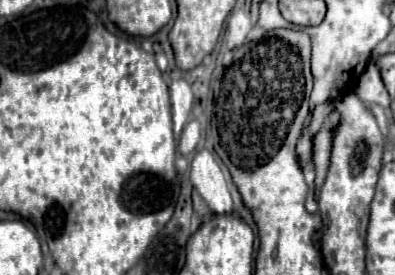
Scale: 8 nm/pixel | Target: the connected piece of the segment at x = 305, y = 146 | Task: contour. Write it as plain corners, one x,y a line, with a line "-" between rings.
304,129
304,135
302,135
300,143
298,143
298,157
300,157
300,163
302,163
302,165
308,161
310,149
312,149
312,141
310,141
310,137
308,137
308,129

